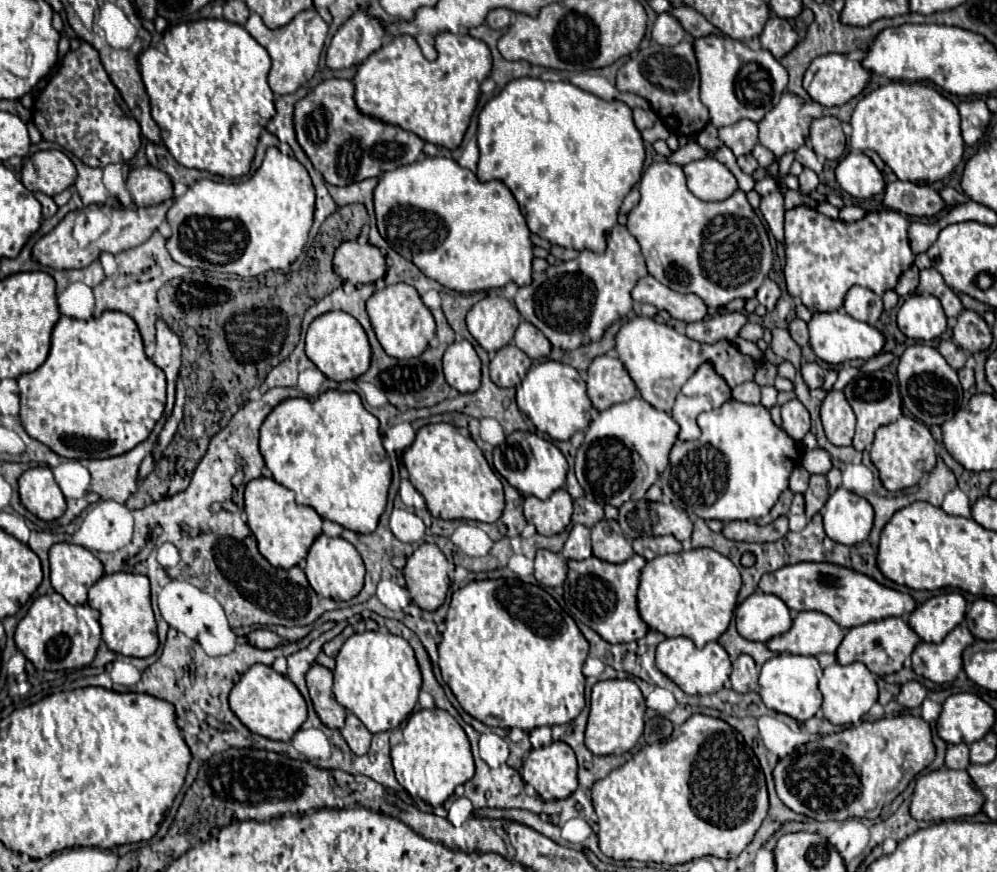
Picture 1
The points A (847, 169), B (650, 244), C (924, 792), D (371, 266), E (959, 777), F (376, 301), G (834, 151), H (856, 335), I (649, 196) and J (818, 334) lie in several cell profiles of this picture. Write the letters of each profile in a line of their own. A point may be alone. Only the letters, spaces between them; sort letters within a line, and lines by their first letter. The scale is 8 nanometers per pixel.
A
B I
C E
D
F
G
H J

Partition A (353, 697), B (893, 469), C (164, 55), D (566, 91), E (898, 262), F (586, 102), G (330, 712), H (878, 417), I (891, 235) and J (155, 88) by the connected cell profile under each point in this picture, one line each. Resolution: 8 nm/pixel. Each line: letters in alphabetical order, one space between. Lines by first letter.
A
B
C J
D F
E I
G
H

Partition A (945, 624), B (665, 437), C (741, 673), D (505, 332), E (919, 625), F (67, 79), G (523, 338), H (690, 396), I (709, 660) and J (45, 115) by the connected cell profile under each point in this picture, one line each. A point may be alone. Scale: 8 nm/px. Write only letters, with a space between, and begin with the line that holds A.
A E
B
C
D
F J
G
H
I

